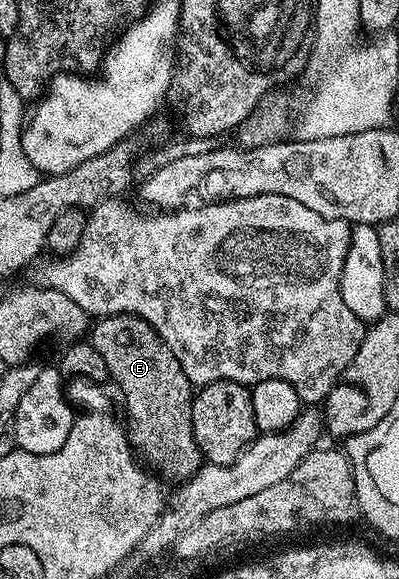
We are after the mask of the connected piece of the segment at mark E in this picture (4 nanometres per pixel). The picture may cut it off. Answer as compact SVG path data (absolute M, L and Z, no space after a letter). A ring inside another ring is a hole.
M126 312L100 317L92 325L91 343L95 346L95 350L99 350L99 354L103 354L103 362L107 362L109 380L117 383L121 387L122 394L125 395L123 427L134 453L158 477L166 481L167 479L173 480L172 482L189 480L200 470L203 457L193 429L195 386L187 378L187 374L183 374L183 366L179 366L179 358L175 358L165 339L147 321Z

